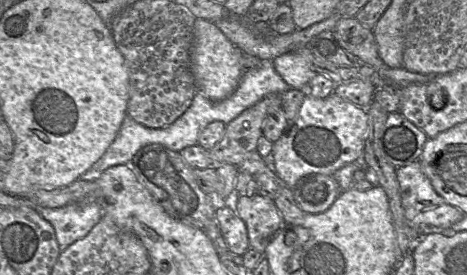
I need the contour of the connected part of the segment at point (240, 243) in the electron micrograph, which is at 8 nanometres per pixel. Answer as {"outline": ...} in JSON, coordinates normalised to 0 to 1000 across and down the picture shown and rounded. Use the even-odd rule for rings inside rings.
{"outline":[[[488,745],[467,753],[463,800],[475,858],[499,924],[520,931],[535,902],[529,825],[505,764]]]}

